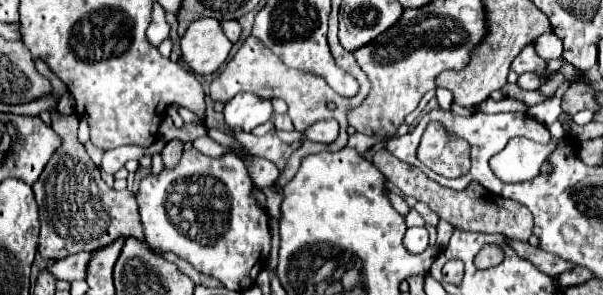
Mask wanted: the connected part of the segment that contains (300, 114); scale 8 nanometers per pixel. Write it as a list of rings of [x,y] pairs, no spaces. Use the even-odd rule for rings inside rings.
[[[247,37],[247,39],[243,41],[243,45],[241,45],[239,51],[235,53],[235,57],[225,65],[225,69],[221,71],[221,75],[215,77],[213,83],[211,83],[209,93],[211,93],[211,99],[213,99],[213,101],[223,101],[223,103],[225,103],[227,99],[235,97],[235,95],[241,93],[241,91],[251,91],[251,93],[255,93],[257,97],[263,97],[263,99],[279,97],[279,99],[287,101],[287,105],[289,105],[289,117],[293,119],[293,125],[295,125],[299,131],[303,131],[305,127],[311,127],[315,121],[321,121],[321,119],[335,119],[335,121],[339,123],[341,131],[339,131],[339,137],[337,137],[333,143],[323,145],[323,143],[303,141],[303,143],[301,143],[301,149],[299,149],[299,151],[293,151],[293,155],[289,157],[289,161],[287,161],[283,173],[279,175],[279,179],[277,179],[277,183],[275,183],[275,187],[285,187],[285,185],[295,177],[295,173],[297,173],[299,167],[301,167],[303,157],[307,157],[307,155],[311,155],[311,153],[321,153],[321,151],[339,151],[341,147],[345,147],[345,145],[347,145],[347,137],[349,137],[349,135],[347,135],[347,109],[357,107],[357,105],[367,97],[367,93],[369,93],[369,81],[367,81],[365,73],[359,69],[355,57],[353,57],[349,51],[345,51],[345,49],[341,47],[339,39],[327,39],[327,41],[329,41],[331,53],[333,53],[333,57],[335,57],[335,63],[337,63],[341,69],[345,69],[347,73],[351,73],[351,75],[357,79],[357,83],[359,83],[359,93],[357,93],[355,97],[349,97],[349,99],[347,99],[347,97],[341,97],[341,95],[337,95],[331,87],[327,87],[327,83],[325,83],[321,77],[315,77],[315,75],[310,73],[291,69],[291,67],[283,65],[283,63],[275,57],[275,53],[267,51],[267,49],[259,43],[259,39],[255,39],[255,37]],[[329,103],[335,103],[335,109],[329,109],[329,107],[327,107]]]

